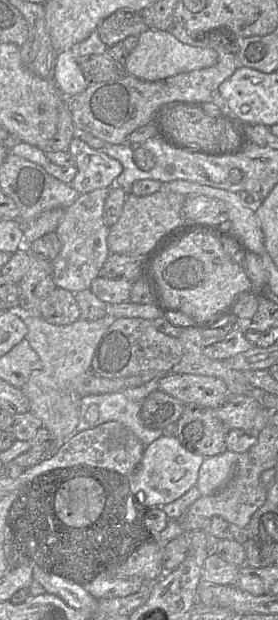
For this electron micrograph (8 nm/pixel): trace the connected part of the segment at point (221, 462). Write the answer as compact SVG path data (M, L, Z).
M226 450L203 461L197 481L202 496L210 496L222 489L236 471L239 454Z

